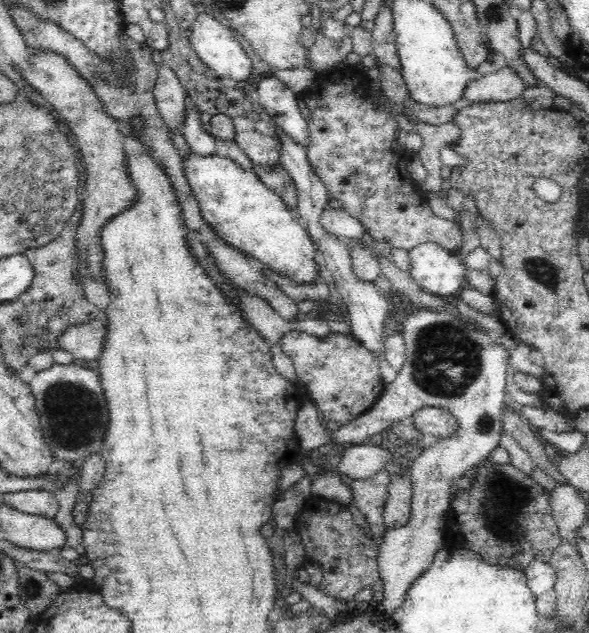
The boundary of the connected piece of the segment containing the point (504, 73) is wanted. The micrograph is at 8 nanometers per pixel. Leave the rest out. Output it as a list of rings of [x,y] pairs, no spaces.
[[[502,67],[479,80],[469,81],[458,106],[513,100],[521,97],[525,89],[525,81],[515,71],[511,71],[509,67]]]

